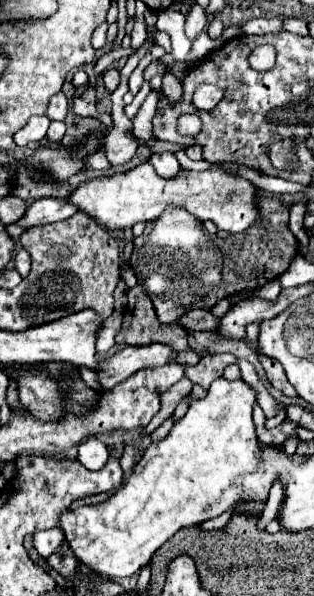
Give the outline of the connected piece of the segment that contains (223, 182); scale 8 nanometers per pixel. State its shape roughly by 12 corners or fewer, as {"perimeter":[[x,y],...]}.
{"perimeter":[[146,162],[70,202],[108,228],[184,208],[218,230],[258,222],[256,186],[218,168],[164,180]]}

